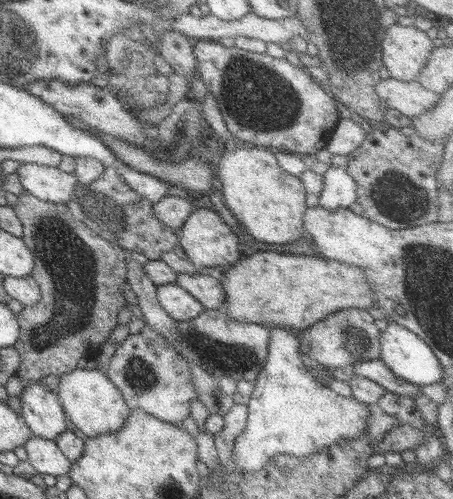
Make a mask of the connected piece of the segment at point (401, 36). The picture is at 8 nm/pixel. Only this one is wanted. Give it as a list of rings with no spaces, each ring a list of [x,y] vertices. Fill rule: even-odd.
[[[399,24],[390,26],[385,31],[381,46],[383,66],[389,71],[391,78],[401,82],[415,81],[434,49],[433,41],[425,31]]]

